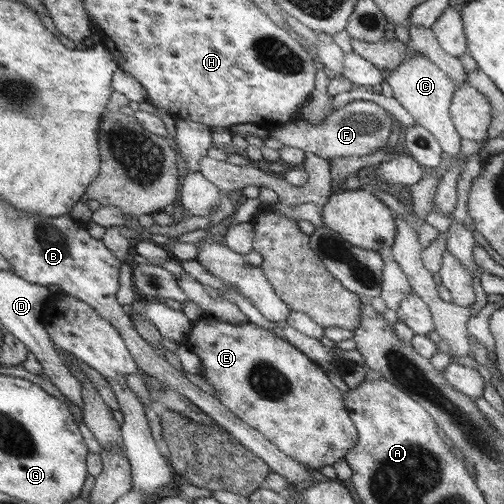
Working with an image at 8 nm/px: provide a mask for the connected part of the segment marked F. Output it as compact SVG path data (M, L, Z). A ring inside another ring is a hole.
M355 100L346 105L338 107L332 114L328 115L322 124L310 125L304 118L296 122L276 126L268 130L272 135L286 147L294 147L305 152L312 152L321 156L324 160L336 156L366 156L386 146L390 136L393 116L375 102L368 100Z

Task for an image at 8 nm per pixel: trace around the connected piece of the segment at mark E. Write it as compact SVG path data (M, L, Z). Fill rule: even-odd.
M205 315L193 323L186 345L200 357L204 366L202 375L214 386L219 402L302 465L316 470L333 466L357 446L357 428L345 407L343 392L328 380L328 372L324 372L309 355L290 346L284 338L278 338L272 330L250 322L230 324Z

